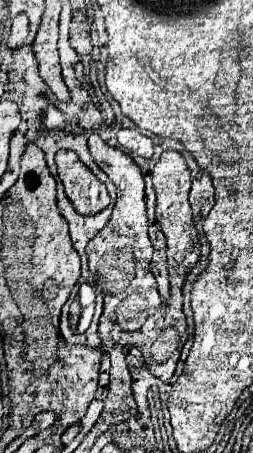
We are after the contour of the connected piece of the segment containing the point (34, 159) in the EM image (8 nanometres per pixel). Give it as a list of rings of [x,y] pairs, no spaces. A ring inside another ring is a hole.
[[[32,143],[26,147],[26,151],[22,155],[22,167],[40,167],[40,175],[44,175],[44,179],[54,179],[44,161],[44,153]]]

